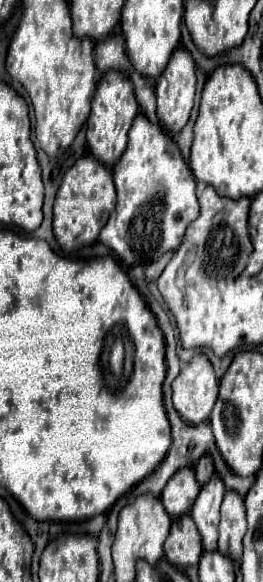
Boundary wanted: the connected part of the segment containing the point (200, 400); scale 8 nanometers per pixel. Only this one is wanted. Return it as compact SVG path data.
M196 355L172 381L172 401L180 417L188 423L202 423L218 397L218 379L206 355Z

